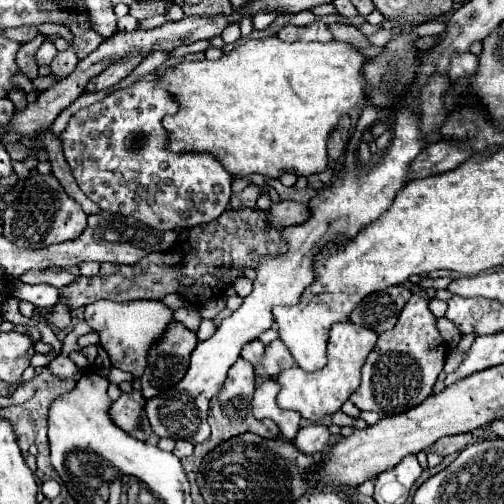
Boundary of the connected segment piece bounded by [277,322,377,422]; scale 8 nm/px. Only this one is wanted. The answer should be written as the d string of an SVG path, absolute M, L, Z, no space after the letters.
M339 322L331 326L329 344L327 344L327 364L321 370L305 372L295 366L287 372L279 372L277 382L281 386L277 394L277 406L287 410L297 410L305 420L317 422L323 416L335 414L341 404L357 390L361 380L361 366L367 360L367 354L373 350L377 342L377 334L363 326L355 326L351 322Z

